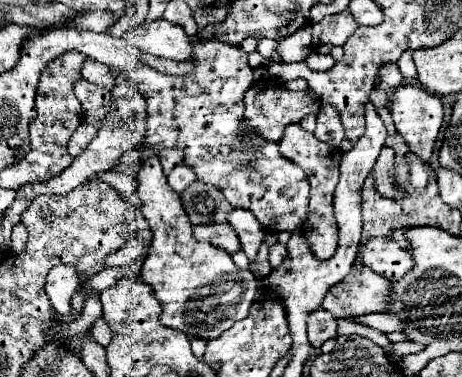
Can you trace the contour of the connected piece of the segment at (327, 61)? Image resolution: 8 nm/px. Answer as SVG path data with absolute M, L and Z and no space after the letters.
M312 53L304 59L304 63L312 69L312 71L326 71L334 65L332 55L320 55L320 53Z

